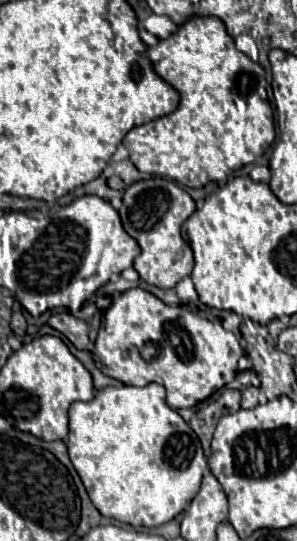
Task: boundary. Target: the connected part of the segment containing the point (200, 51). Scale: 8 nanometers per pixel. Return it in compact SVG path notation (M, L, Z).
M188 18L166 40L158 42L156 46L148 46L146 56L150 58L154 72L178 90L180 104L172 114L136 126L124 136L122 144L128 148L130 160L140 172L172 178L188 188L202 188L206 182L226 180L230 172L252 164L274 142L274 114L266 94L264 68L254 64L244 52L236 48L234 38L226 32L226 26L220 18Z

